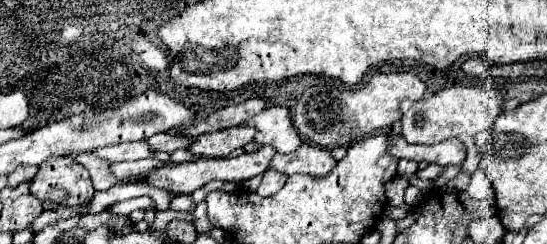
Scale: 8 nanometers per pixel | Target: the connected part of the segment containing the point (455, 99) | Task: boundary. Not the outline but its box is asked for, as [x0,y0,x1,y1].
[403,86,503,174]

